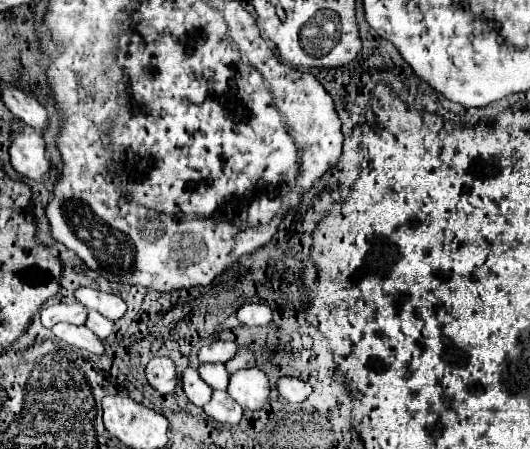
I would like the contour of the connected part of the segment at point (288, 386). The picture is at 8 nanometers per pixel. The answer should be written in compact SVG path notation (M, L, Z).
M282 377L278 381L278 391L280 391L280 397L284 397L286 401L290 401L290 403L302 403L312 393L312 387L306 381Z

